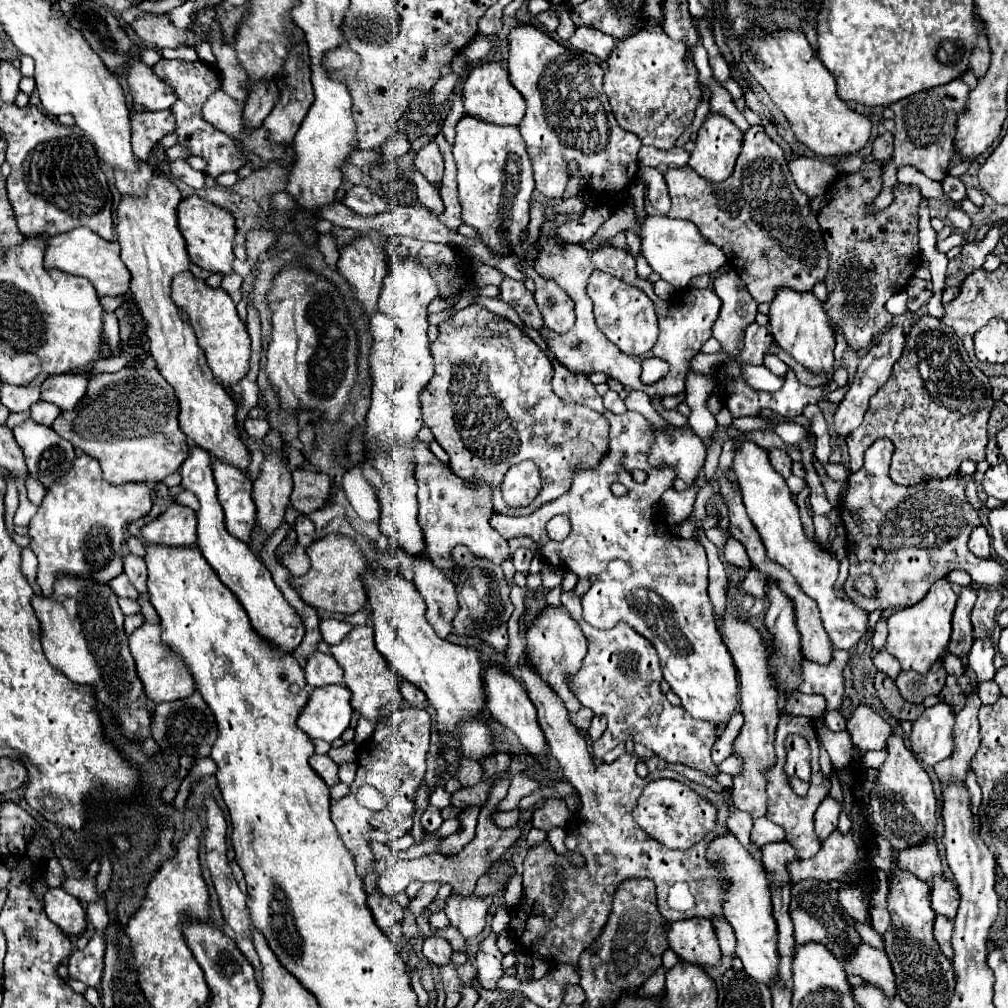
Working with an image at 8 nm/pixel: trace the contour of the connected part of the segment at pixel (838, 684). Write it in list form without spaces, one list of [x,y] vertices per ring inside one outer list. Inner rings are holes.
[[[834,647],[834,658],[828,666],[819,666],[805,659],[802,662],[804,684],[800,686],[800,692],[824,694],[828,700],[826,710],[838,710],[844,696],[844,668],[848,658],[848,652]]]

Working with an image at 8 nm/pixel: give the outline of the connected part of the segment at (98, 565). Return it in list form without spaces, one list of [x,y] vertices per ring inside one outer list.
[[[80,454],[72,468],[46,492],[38,514],[30,520],[30,548],[38,558],[36,582],[46,598],[54,592],[56,576],[76,576],[108,584],[122,574],[122,556],[126,554],[124,540],[128,524],[146,516],[152,508],[150,490],[146,484],[114,486],[102,478],[100,464]]]

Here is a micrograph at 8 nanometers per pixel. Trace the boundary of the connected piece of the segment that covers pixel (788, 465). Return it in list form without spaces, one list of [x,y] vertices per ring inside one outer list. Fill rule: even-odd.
[[[774,448],[774,450],[768,452],[768,456],[770,456],[770,464],[774,466],[774,470],[776,470],[780,476],[784,476],[784,478],[792,476],[792,460],[790,460],[788,452]]]

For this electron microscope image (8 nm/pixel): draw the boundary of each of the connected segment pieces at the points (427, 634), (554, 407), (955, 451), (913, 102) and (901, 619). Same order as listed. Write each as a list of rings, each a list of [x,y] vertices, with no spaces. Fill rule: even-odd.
[[[374,574],[366,576],[368,602],[374,614],[374,642],[376,650],[400,672],[400,676],[418,686],[436,712],[436,730],[444,738],[440,758],[446,762],[444,776],[436,788],[444,788],[444,782],[460,772],[464,758],[482,762],[496,754],[494,732],[482,718],[486,712],[486,690],[482,682],[482,664],[478,652],[442,640],[434,634],[432,626],[424,618],[426,604],[418,596],[412,582],[402,574],[390,574],[386,580]]]
[[[468,306],[450,320],[440,324],[440,334],[432,342],[434,376],[422,392],[422,416],[424,424],[436,434],[436,442],[450,456],[450,470],[460,478],[482,478],[492,490],[492,502],[496,514],[526,516],[550,500],[562,496],[572,484],[574,466],[592,468],[598,464],[608,444],[608,420],[592,408],[562,402],[550,386],[552,362],[542,348],[520,332],[510,320],[492,314],[484,306]],[[522,460],[534,460],[542,468],[544,488],[530,508],[508,508],[500,494],[500,484],[508,468]]]
[[[924,314],[906,334],[906,348],[894,364],[890,380],[870,398],[864,422],[846,438],[850,470],[862,468],[864,452],[874,440],[890,438],[896,446],[892,460],[896,484],[914,486],[930,478],[950,478],[958,474],[962,460],[984,460],[986,422],[992,406],[990,382],[972,364],[958,334],[938,318]]]
[[[958,78],[954,82],[948,82],[944,86],[936,86],[932,90],[924,90],[918,94],[912,94],[904,100],[898,100],[890,104],[890,110],[894,112],[896,122],[896,134],[894,134],[894,156],[890,162],[884,164],[882,172],[882,192],[874,200],[878,210],[884,210],[892,204],[894,198],[894,186],[898,184],[896,172],[902,166],[912,164],[922,174],[926,174],[930,180],[944,180],[948,172],[948,164],[952,156],[956,154],[954,148],[954,136],[956,136],[956,116],[960,116],[966,110],[968,102],[968,86]]]
[[[938,580],[930,592],[914,606],[896,610],[888,618],[888,642],[886,650],[900,662],[902,670],[914,670],[924,674],[926,670],[932,668],[932,664],[942,656],[942,652],[948,648],[950,640],[950,620],[952,620],[952,610],[956,606],[956,592],[948,584],[948,580]]]

